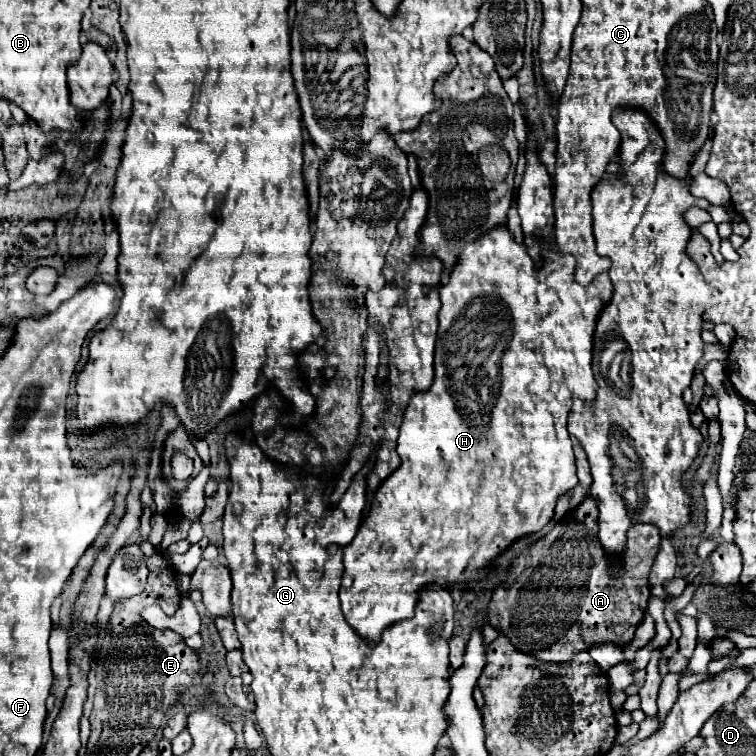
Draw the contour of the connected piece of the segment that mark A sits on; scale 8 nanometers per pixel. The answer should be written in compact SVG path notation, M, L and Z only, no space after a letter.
M587 497L569 517L553 527L553 531L535 543L529 555L515 559L509 583L493 593L487 623L507 635L511 643L525 653L535 655L539 661L565 663L575 653L589 649L595 643L623 643L633 639L635 627L645 615L649 593L649 571L659 551L659 529L655 525L633 525L627 533L629 549L625 553L627 575L621 579L611 579L607 573L607 557L597 539L597 505L593 497Z

